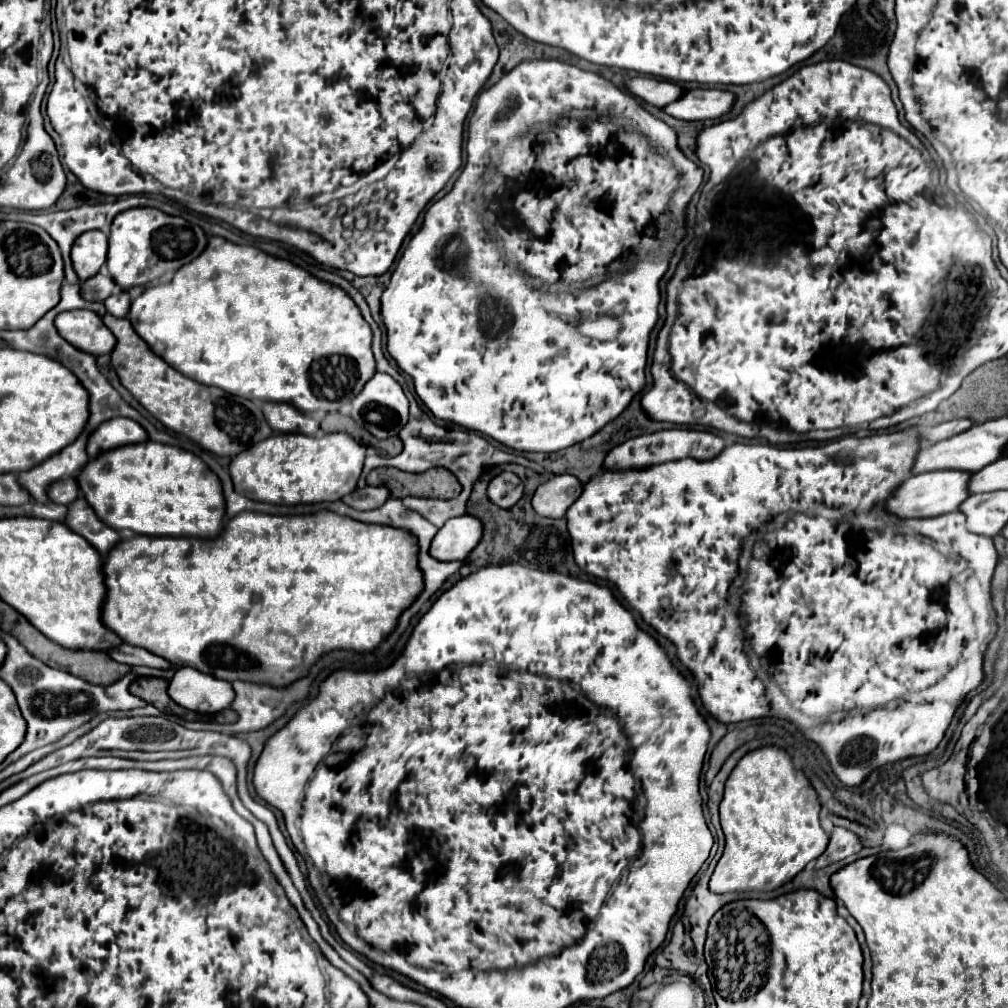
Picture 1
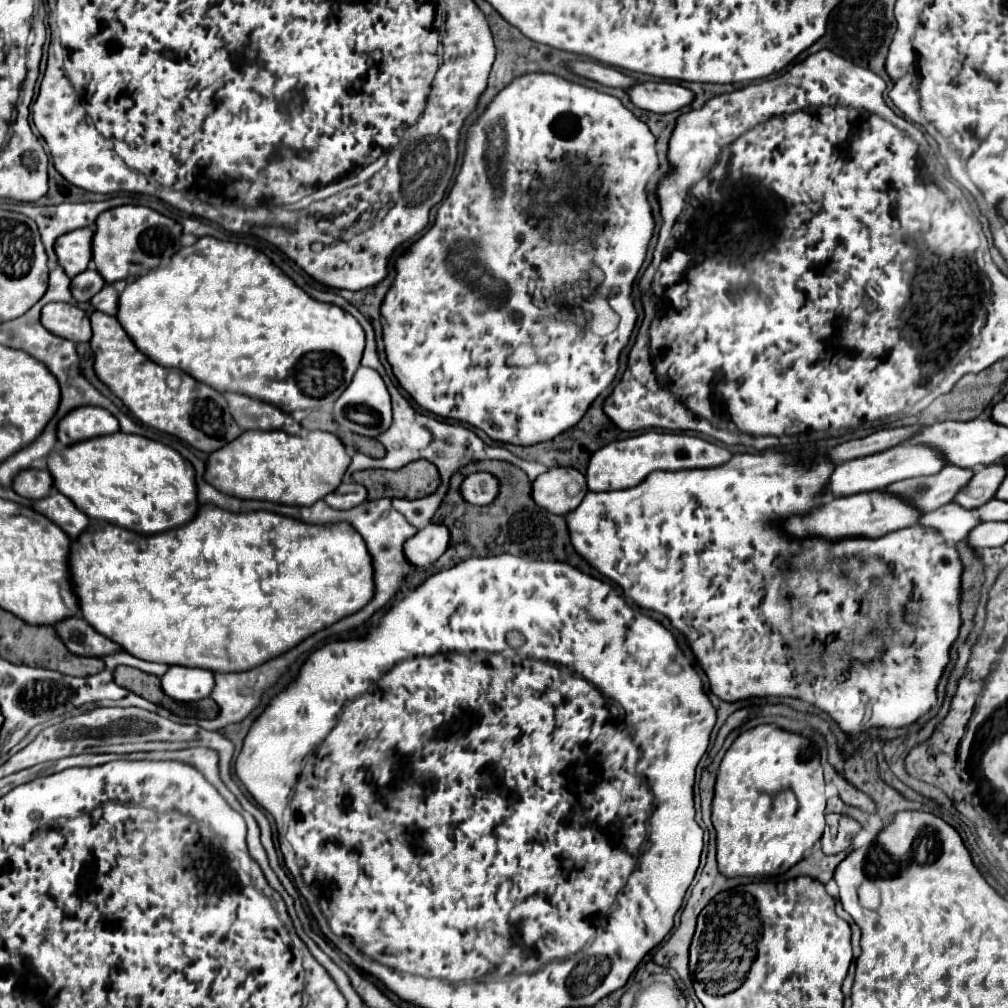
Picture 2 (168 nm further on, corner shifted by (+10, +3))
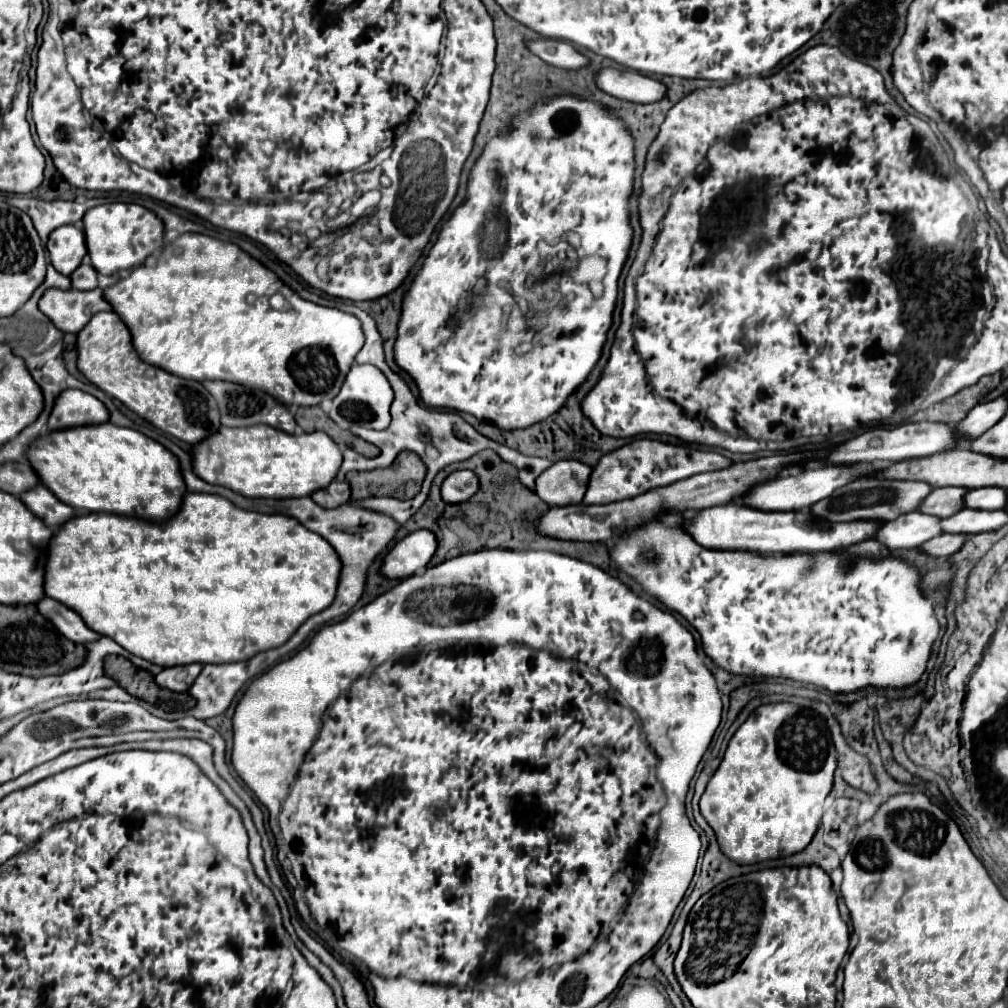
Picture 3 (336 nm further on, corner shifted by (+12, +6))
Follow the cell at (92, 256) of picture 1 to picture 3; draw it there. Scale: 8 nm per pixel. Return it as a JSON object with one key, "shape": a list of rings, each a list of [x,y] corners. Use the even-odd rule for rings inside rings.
{"shape":[[[61,226],[61,230],[53,230],[47,242],[47,250],[51,254],[51,264],[57,272],[71,276],[83,262],[87,254],[85,234],[77,226]]]}

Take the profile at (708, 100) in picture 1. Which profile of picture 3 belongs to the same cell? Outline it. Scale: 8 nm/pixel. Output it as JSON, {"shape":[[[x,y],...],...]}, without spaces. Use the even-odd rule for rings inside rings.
{"shape":[[[615,68],[601,70],[597,74],[597,86],[607,94],[617,96],[619,100],[629,100],[637,104],[659,102],[661,98],[667,96],[665,84],[631,70],[615,70]]]}

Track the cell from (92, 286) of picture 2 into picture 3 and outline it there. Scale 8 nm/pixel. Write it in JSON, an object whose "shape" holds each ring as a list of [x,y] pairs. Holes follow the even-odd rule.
{"shape":[[[81,264],[71,274],[71,284],[73,284],[75,290],[93,290],[93,288],[97,288],[97,270],[93,266]]]}

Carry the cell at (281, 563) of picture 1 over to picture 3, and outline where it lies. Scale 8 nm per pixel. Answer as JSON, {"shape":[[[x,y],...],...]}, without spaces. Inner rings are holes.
{"shape":[[[189,492],[183,498],[181,510],[169,518],[169,522],[155,524],[155,522],[141,522],[139,518],[125,518],[115,514],[85,514],[65,522],[53,542],[49,544],[49,558],[47,558],[47,572],[45,572],[45,594],[53,600],[59,600],[67,608],[75,610],[83,622],[99,632],[101,636],[109,636],[111,640],[119,642],[127,652],[145,658],[159,666],[177,666],[177,664],[227,664],[227,662],[243,662],[253,658],[257,652],[265,652],[285,644],[293,632],[313,614],[325,610],[337,594],[339,574],[341,574],[341,560],[333,546],[319,534],[313,534],[305,526],[301,526],[295,518],[283,514],[261,514],[251,510],[241,510],[233,506],[229,500],[215,496],[215,494],[197,494]]]}

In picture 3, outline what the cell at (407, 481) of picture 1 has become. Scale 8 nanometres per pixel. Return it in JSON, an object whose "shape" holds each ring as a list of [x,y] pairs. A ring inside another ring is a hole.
{"shape":[[[401,452],[389,468],[349,472],[347,482],[351,484],[353,500],[369,496],[391,496],[405,500],[419,494],[425,474],[427,466],[415,452]]]}

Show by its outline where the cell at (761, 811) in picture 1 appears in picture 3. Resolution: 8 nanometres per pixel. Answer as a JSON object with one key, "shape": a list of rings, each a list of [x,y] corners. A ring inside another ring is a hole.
{"shape":[[[767,704],[767,706],[761,706],[757,708],[747,720],[745,724],[735,732],[735,736],[731,738],[727,750],[725,750],[725,756],[723,756],[723,762],[719,764],[717,772],[713,774],[713,778],[709,780],[707,784],[707,790],[705,794],[701,796],[701,814],[703,818],[707,820],[707,824],[715,830],[715,836],[717,836],[717,842],[719,842],[719,848],[721,852],[731,860],[731,862],[737,862],[737,864],[759,864],[759,862],[765,862],[765,860],[775,860],[775,858],[783,858],[783,856],[791,856],[791,854],[797,854],[801,852],[803,848],[807,848],[807,844],[811,842],[811,838],[815,836],[817,832],[817,826],[821,822],[821,816],[823,816],[823,800],[827,798],[827,794],[831,792],[831,786],[833,786],[833,772],[837,768],[837,760],[835,760],[835,750],[833,750],[833,742],[829,738],[829,730],[827,730],[827,724],[825,720],[813,712],[813,710],[807,710],[807,708],[799,708],[795,704]]]}

